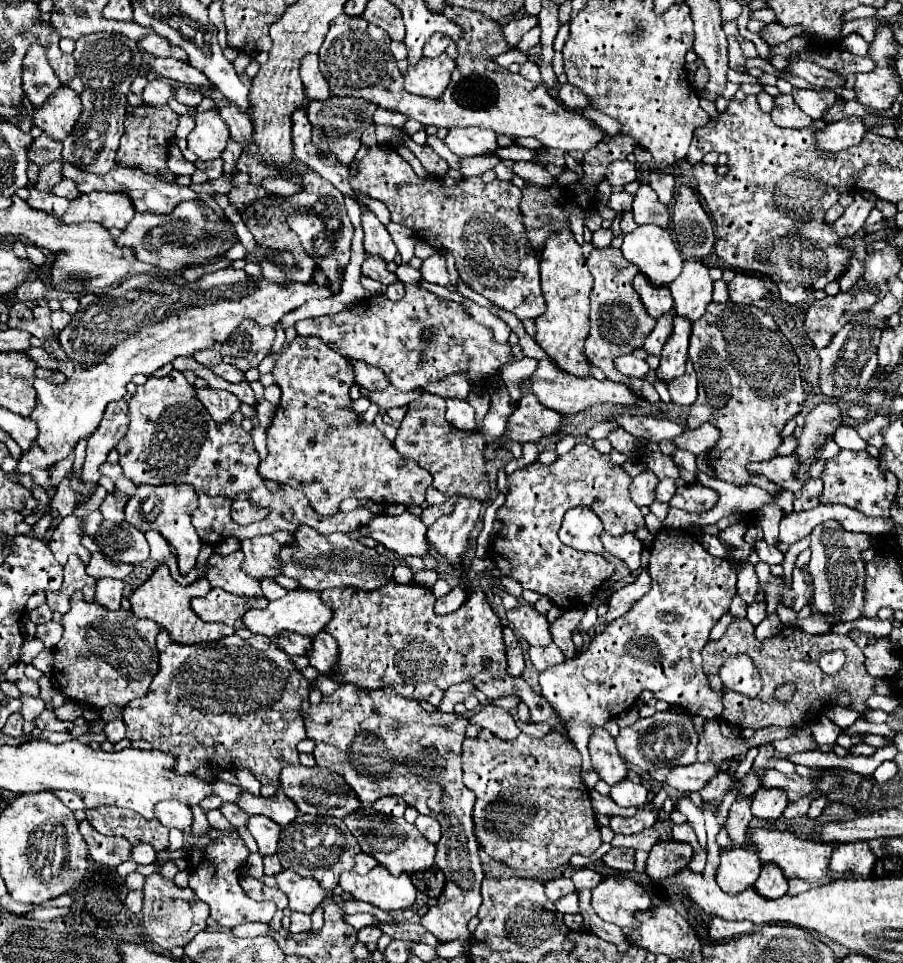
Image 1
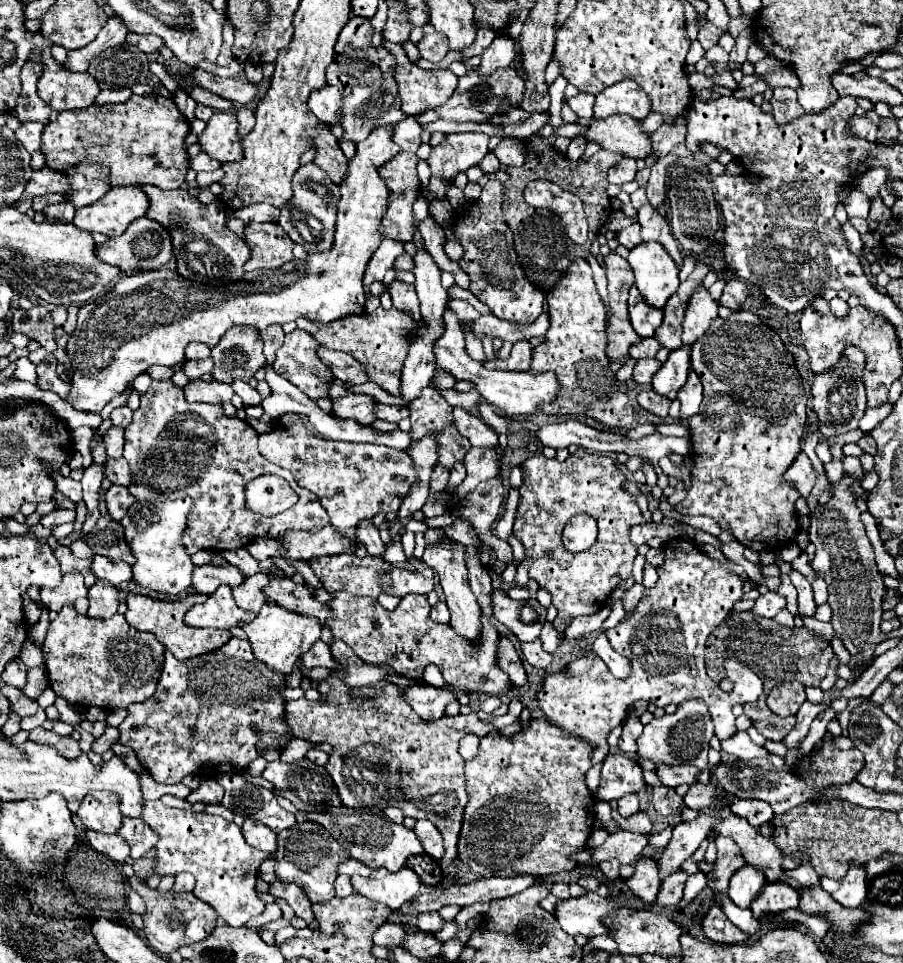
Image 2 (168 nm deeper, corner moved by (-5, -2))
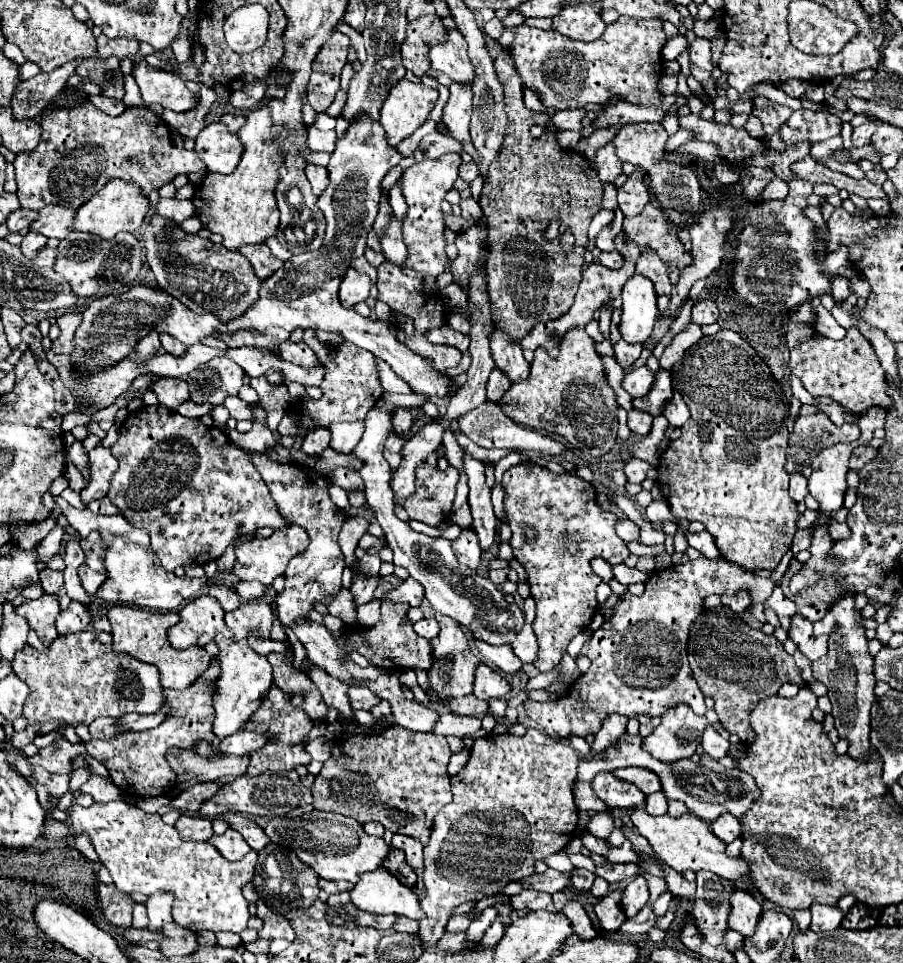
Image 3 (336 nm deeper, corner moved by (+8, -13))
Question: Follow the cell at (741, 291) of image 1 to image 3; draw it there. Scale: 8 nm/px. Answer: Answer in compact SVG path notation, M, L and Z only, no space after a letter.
M705 299L705 301L697 301L693 307L693 315L691 321L697 325L707 325L707 323L715 323L719 317L719 309L715 305L715 301Z

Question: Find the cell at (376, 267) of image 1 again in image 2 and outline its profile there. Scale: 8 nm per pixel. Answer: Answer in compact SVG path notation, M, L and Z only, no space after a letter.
M392 282L388 286L388 294L392 298L392 306L400 312L408 312L416 318L418 326L422 328L424 326L424 318L420 314L420 308L418 308L418 298L416 298L416 292L412 288L412 284L404 284L404 282Z

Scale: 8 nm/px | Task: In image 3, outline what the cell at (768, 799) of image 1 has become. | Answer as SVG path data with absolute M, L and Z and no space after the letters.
M721 815L721 817L717 817L713 823L711 823L711 831L719 837L719 839L723 839L725 843L731 843L733 839L737 839L737 837L741 837L741 833L743 833L743 829L741 829L741 821L737 819L737 817L733 817L733 815Z

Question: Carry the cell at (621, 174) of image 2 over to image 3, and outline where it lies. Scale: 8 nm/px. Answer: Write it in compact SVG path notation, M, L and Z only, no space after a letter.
M605 145L597 151L595 159L593 159L593 167L599 173L599 179L603 183L613 183L623 171L621 171L621 161L615 155L613 145Z

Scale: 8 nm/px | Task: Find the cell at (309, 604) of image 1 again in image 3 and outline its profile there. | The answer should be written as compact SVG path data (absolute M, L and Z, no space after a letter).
M219 635L219 639L215 639L215 643L219 645L221 677L215 683L219 695L215 697L215 727L213 727L213 731L219 739L225 739L227 735L233 735L239 729L239 725L243 721L247 721L259 709L263 695L267 695L267 691L273 685L273 677L271 677L273 667L265 655L259 655L257 651L253 651L249 647L247 639L235 641L235 639L225 639L223 635Z

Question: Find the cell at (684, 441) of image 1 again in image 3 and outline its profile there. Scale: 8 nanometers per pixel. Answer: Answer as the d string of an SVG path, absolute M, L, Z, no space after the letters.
M485 401L483 405L479 405L477 409L469 411L467 415L459 417L457 423L461 425L461 431L471 437L477 445L481 447L507 447L507 449L515 449L515 451L535 451L539 455L545 455L545 457L551 457L551 455L561 455L567 451L567 445L559 439L553 439L549 435L541 435L537 431L531 431L531 429L525 429L521 425L517 425L515 421L511 421L499 407L499 403L493 403L493 401Z

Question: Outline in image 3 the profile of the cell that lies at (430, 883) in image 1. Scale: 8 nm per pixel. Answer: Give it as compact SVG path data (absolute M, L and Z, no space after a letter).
M395 847L389 849L389 859L385 859L383 867L385 867L391 875L395 875L403 885L407 885L407 887L411 887L411 889L417 885L417 875L415 875L415 871L407 865L405 855L403 855L399 849L395 849Z

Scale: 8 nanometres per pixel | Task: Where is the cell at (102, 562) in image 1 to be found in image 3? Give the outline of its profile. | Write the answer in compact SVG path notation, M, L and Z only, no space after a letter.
M87 565L79 567L79 577L81 577L81 583L83 583L83 587L85 587L85 591L89 595L97 595L99 587L107 581L107 575L105 573L97 573L97 571L89 569Z

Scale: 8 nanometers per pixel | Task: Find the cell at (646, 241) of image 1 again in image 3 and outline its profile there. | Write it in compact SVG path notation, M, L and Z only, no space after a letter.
M633 275L623 287L623 315L621 315L621 335L629 343L643 343L657 321L659 309L655 299L655 287L651 279L643 275Z

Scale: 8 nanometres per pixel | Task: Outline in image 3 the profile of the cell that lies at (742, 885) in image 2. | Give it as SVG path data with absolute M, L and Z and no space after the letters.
M735 889L731 893L731 911L729 911L729 929L739 931L743 937L751 935L755 931L755 923L759 921L761 905L755 901L755 897L747 891Z

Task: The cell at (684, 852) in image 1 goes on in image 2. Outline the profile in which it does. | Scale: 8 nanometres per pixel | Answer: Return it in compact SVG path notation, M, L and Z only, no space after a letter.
M642 858L640 862L636 862L634 874L626 880L628 890L636 898L640 898L644 904L652 904L656 900L660 884L662 884L662 880L656 872L656 862L650 858Z

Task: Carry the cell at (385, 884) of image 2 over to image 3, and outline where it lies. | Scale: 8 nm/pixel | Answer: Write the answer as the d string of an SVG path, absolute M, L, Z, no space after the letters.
M377 869L363 873L359 883L349 891L351 903L373 915L405 915L409 919L421 919L423 911L419 907L419 897L413 889L405 887L387 869Z

